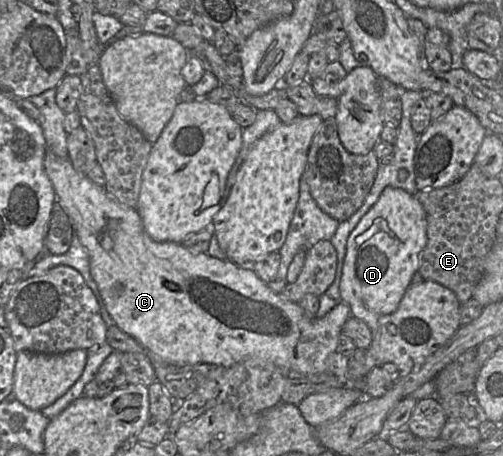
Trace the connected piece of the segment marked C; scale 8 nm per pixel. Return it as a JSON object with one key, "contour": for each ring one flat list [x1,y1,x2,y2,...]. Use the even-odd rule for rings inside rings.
{"contour":[[47,150,44,159,44,168,53,184,57,197,56,201,59,202,69,216,74,231,78,234,81,244,89,255,91,275,97,283,109,314,113,318,115,324,123,332,135,338,142,346,160,356,163,361,174,365,207,363,216,366,230,367,236,363,245,361,249,364,257,365,273,363,280,368,286,368,288,371,297,372,303,375,315,375,327,371,328,358,332,353,337,351,339,336,345,322,351,315,350,307,346,302,338,302,331,311,321,318,309,317,297,303,272,291,253,269,242,268,230,260,214,258,206,252,193,254,181,243,156,242,152,240,145,231,141,217,136,209,117,202,106,192,104,187,92,182,87,175,77,172,69,158,60,158,50,150]]}

